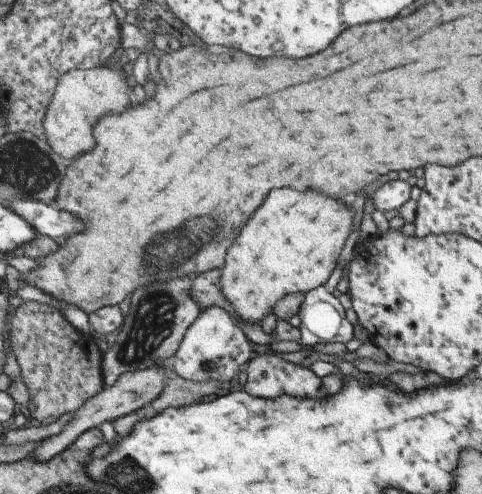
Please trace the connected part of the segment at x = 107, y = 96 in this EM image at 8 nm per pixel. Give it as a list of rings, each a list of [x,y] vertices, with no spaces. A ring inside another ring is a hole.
[[[125,65],[122,69],[114,70],[109,67],[70,70],[64,74],[56,86],[54,98],[46,110],[42,124],[45,127],[46,140],[52,150],[68,160],[80,156],[82,152],[94,146],[92,126],[104,112],[122,112],[128,108],[128,84],[124,78]]]

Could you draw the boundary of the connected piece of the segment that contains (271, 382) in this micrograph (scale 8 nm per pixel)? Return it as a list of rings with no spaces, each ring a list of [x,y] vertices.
[[[255,351],[253,357],[247,362],[245,368],[248,378],[246,384],[241,388],[242,391],[248,392],[250,396],[256,398],[278,398],[282,394],[296,396],[298,398],[326,398],[329,394],[326,388],[322,386],[321,378],[318,377],[310,368],[300,367],[296,363],[286,362],[275,355],[261,354]]]

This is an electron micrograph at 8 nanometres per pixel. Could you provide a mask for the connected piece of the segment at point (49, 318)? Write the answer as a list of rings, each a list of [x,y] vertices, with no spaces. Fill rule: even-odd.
[[[37,301],[17,302],[9,318],[11,322],[10,344],[12,353],[20,366],[22,380],[30,393],[30,400],[25,406],[28,416],[38,420],[42,425],[56,422],[63,414],[78,410],[95,394],[104,390],[104,378],[99,356],[92,348],[91,338],[76,330],[66,317],[56,308]]]

